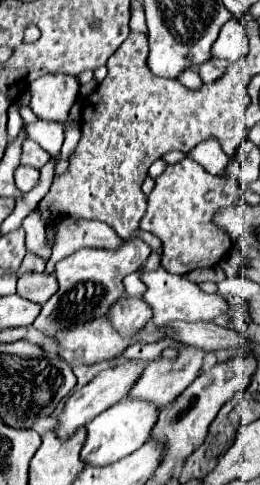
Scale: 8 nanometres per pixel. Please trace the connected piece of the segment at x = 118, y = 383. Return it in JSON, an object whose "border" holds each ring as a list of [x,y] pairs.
{"border":[[[126,361],[126,363],[114,365],[114,367],[98,373],[88,385],[84,385],[78,391],[74,391],[68,397],[68,401],[66,401],[66,409],[58,415],[58,423],[56,423],[58,435],[62,439],[66,439],[68,435],[72,435],[72,431],[76,431],[78,427],[90,423],[96,415],[100,415],[102,411],[106,411],[108,407],[118,403],[122,397],[126,397],[130,387],[132,387],[132,383],[136,383],[136,379],[140,377],[140,371],[144,371],[144,363],[142,361]]]}

